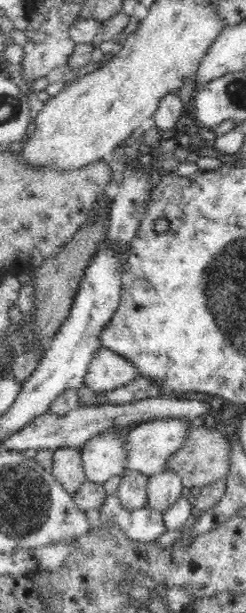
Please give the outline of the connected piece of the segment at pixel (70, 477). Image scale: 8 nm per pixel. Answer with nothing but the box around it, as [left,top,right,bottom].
[51,447,86,493]

